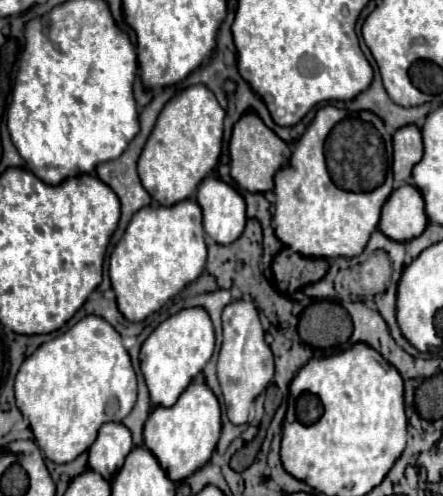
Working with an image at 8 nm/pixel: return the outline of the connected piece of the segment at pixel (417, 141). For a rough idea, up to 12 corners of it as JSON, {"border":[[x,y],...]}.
{"border":[[421,129],[393,135],[393,177],[405,181],[423,157]]}

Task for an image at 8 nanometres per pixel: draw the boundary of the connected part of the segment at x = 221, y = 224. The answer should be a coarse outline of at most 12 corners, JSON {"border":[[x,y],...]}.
{"border":[[211,175],[199,185],[203,227],[229,245],[245,229],[245,201]]}

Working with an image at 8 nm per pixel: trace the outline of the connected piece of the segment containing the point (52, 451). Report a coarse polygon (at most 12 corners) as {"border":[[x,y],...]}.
{"border":[[87,315],[15,377],[53,463],[121,423],[137,379],[121,335]]}

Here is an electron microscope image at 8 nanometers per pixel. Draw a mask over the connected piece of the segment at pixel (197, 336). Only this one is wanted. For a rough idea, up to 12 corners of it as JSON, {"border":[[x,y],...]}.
{"border":[[203,309],[165,319],[139,363],[153,407],[203,371],[215,333]]}

